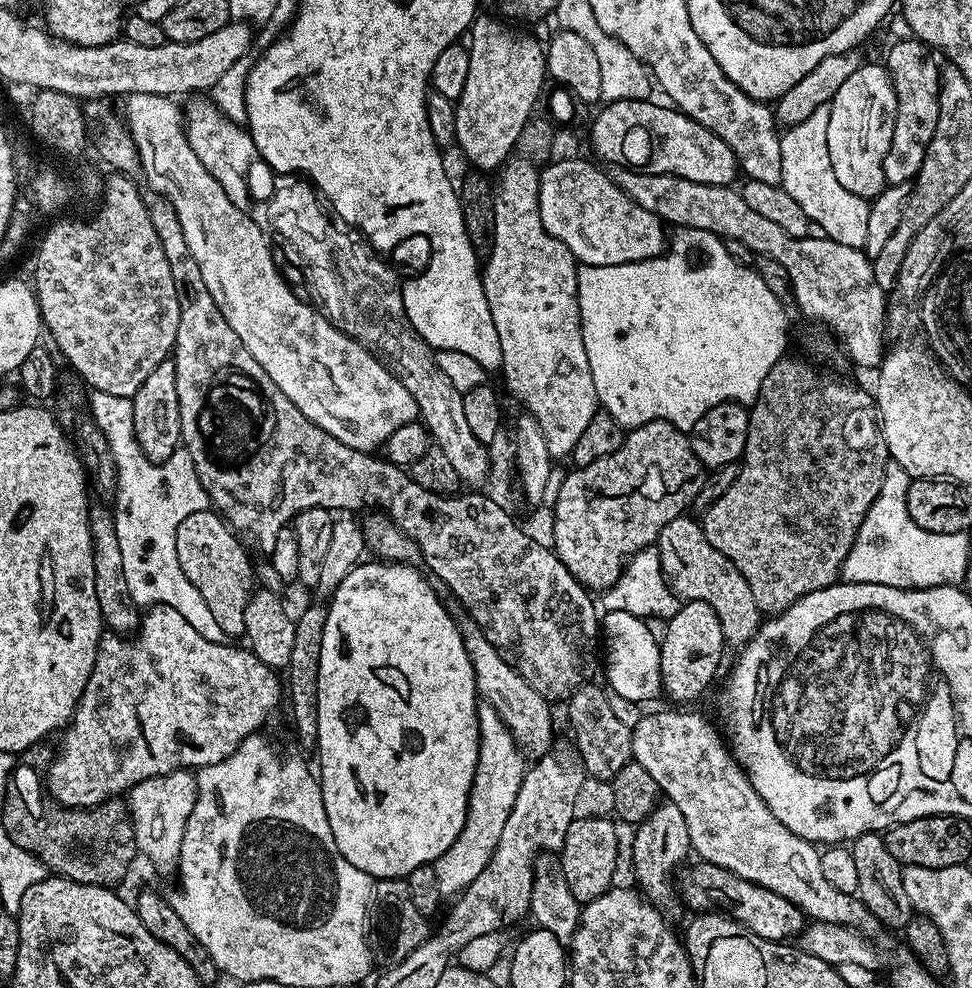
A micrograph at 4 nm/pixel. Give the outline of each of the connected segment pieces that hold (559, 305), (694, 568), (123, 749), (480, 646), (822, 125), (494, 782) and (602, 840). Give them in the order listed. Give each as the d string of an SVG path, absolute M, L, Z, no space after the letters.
M516 158L503 165L499 176L500 185L494 188L494 238L487 253L488 264L486 260L482 268L486 302L500 339L499 363L504 366L509 390L541 424L549 454L568 458L598 411L582 342L576 297L578 261L542 226L537 165Z
M685 514L666 522L666 526L662 526L660 531L658 551L664 575L677 597L684 602L706 602L714 610L714 614L718 614L725 645L743 646L760 631L762 613L758 602L754 602L754 590L750 590L750 582L746 582L738 566L734 566L734 562L726 558L726 554L710 546L699 519Z
M159 602L153 603L149 612L143 613L140 627L136 629L131 638L125 638L115 634L104 634L100 637L100 649L96 651L96 661L92 667L90 678L84 687L84 693L80 696L80 703L76 706L76 713L72 715L70 723L63 729L64 745L60 753L52 760L48 772L46 768L46 792L61 808L92 808L105 800L111 800L127 793L135 784L143 780L149 780L155 776L165 776L168 772L184 770L199 770L208 764L222 762L230 754L236 752L247 736L257 735L260 727L276 712L276 707L282 704L282 680L273 669L268 668L247 647L231 648L228 642L219 644L210 642L178 614L170 606Z
M465 619L461 623L461 632L471 665L474 666L477 695L494 708L523 753L529 757L532 755L532 758L544 756L554 743L549 701L544 700L516 670L506 663L490 646L486 636L478 630L472 620Z
M823 104L802 123L791 125L780 136L782 178L779 186L802 207L809 221L827 239L861 249L866 242L869 201L850 193L834 175L826 141L831 104Z
M485 751L481 755L472 783L472 793L468 799L466 822L454 844L432 863L441 897L459 896L466 890L466 886L470 886L470 882L478 878L478 874L482 874L482 870L486 870L486 864L494 854L496 843L500 841L502 826L506 826L506 818L522 786L526 763L524 764L523 755L517 755L512 761L504 760L500 752Z
M607 816L573 819L570 830L566 830L564 845L558 853L558 867L566 878L566 886L570 886L570 894L574 894L581 905L590 903L613 887L616 863L620 860L620 836L611 822Z

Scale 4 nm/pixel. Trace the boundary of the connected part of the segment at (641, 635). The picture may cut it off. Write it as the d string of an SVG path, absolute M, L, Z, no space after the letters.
M626 610L605 611L602 616L602 648L608 651L608 661L604 664L604 672L608 675L607 687L615 695L635 704L661 695L660 645L654 634L650 634L647 619Z

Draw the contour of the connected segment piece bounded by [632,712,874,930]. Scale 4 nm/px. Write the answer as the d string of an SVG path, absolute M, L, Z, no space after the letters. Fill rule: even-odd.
M652 712L649 716L647 713L641 715L632 729L632 760L640 763L654 778L667 803L682 810L682 818L686 818L686 830L690 830L692 852L700 855L697 857L705 864L722 866L758 886L766 886L766 890L774 890L774 894L782 894L782 898L801 908L805 917L868 930L874 924L872 911L860 899L842 894L842 890L834 890L834 886L826 882L817 845L786 830L786 826L774 818L731 751L725 745L724 748L720 745L721 733L717 732L706 717L696 712Z

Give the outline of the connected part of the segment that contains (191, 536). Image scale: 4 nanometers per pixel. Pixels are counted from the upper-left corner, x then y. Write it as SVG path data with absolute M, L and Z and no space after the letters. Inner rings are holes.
M219 511L195 512L190 518L182 518L176 531L176 562L182 566L186 578L198 590L198 594L210 606L214 622L222 626L225 637L244 636L246 626L246 602L254 590L254 564L248 561L248 552L240 545L241 537L230 527Z

